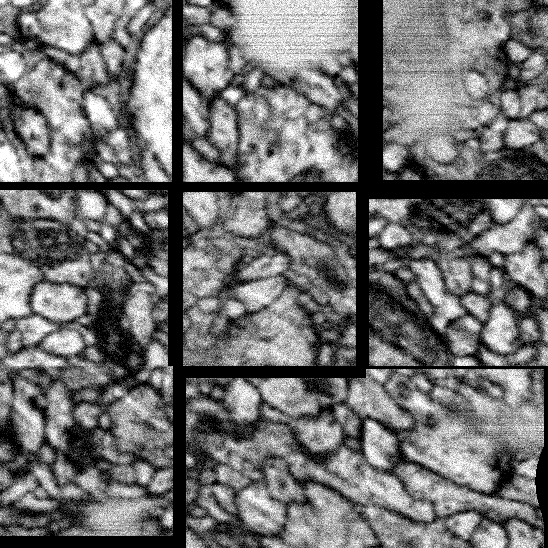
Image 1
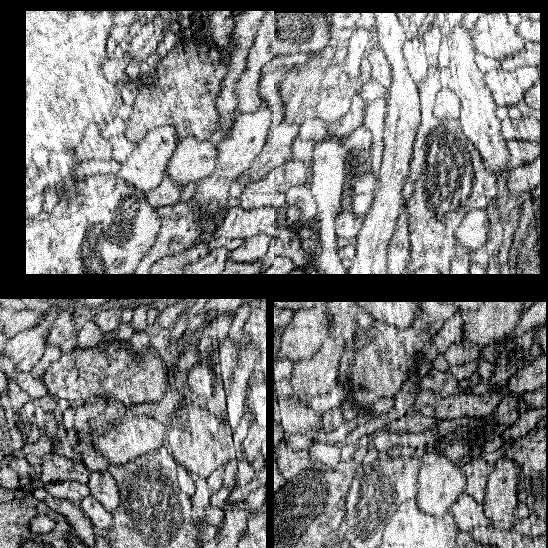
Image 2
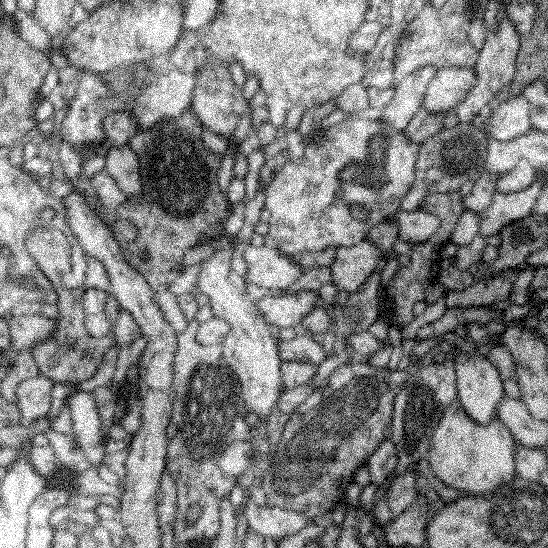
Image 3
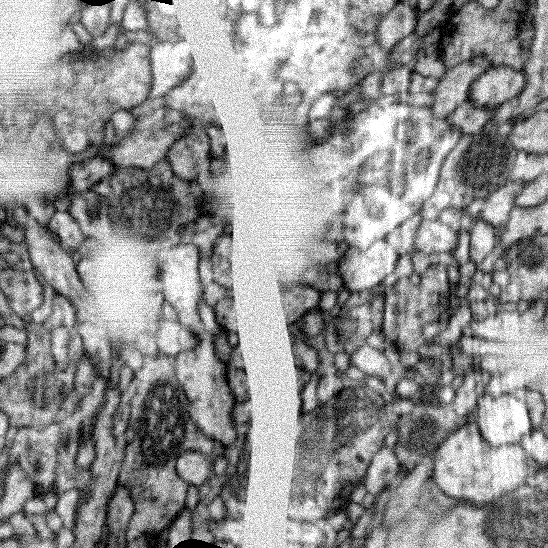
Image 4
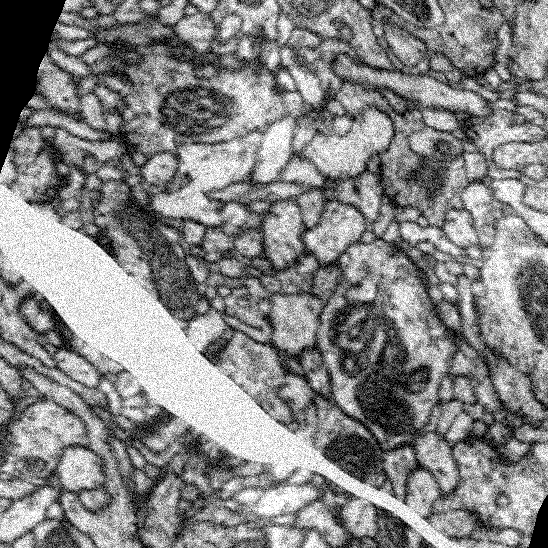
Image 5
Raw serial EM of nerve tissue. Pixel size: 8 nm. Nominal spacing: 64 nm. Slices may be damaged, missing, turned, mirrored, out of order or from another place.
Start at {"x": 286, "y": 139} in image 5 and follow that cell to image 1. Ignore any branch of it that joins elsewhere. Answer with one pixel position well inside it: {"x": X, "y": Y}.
{"x": 504, "y": 207}

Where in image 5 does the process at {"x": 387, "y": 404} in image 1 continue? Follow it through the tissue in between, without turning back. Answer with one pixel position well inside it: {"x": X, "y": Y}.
{"x": 433, "y": 453}

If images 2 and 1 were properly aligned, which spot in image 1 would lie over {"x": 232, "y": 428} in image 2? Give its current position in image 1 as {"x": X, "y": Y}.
{"x": 202, "y": 291}

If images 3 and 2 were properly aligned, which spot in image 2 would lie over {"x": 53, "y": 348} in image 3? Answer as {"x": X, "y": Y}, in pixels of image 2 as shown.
{"x": 308, "y": 91}

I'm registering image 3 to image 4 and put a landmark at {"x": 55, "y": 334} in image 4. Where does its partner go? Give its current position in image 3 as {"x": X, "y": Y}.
{"x": 91, "y": 299}

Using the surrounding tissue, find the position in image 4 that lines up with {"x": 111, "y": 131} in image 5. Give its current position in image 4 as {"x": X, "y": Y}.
{"x": 172, "y": 529}

